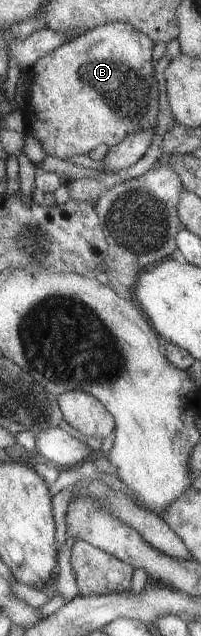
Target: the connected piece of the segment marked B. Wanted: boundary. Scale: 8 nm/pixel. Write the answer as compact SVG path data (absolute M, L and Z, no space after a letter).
M108 22L87 31L85 34L39 58L31 69L32 85L28 87L27 111L30 113L28 118L30 131L42 142L47 155L66 160L68 157L74 157L74 155L90 153L92 149L96 149L102 143L105 143L108 147L117 146L129 135L135 134L137 131L141 132L156 127L158 113L160 113L160 85L158 85L158 79L156 79L156 69L154 69L156 67L154 45L155 41L150 39L149 35L138 31L131 23Z

